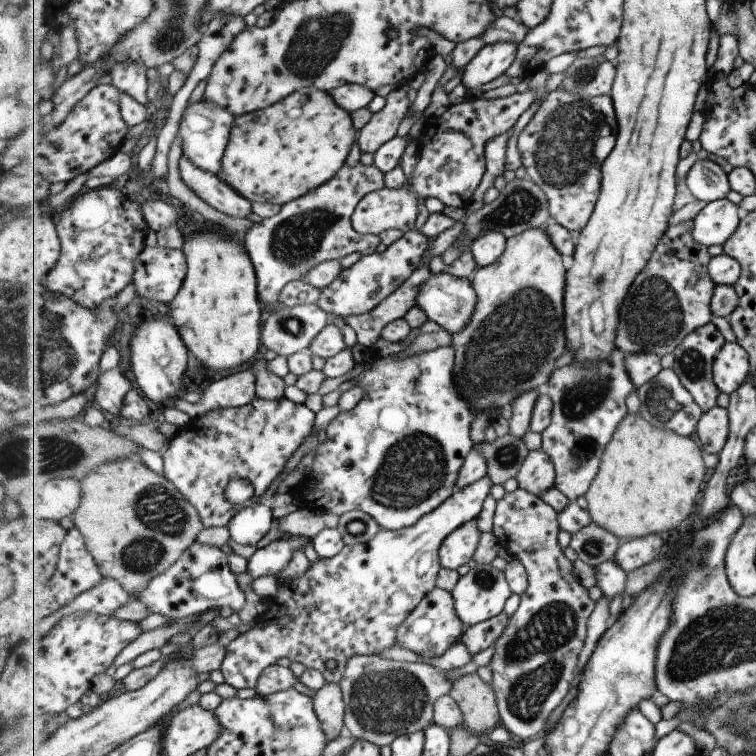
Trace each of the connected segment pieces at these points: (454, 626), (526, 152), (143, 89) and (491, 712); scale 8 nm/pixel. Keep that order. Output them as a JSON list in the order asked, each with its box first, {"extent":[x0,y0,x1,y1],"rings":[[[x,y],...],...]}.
[{"extent":[398,586,467,658],"rings":[[[438,586],[422,600],[422,604],[407,617],[406,622],[398,630],[398,646],[421,654],[426,658],[441,656],[451,646],[461,640],[467,625],[459,618],[452,591]]]},{"extent":[519,88,619,233],"rings":[[[559,88],[551,91],[551,104],[543,102],[535,120],[523,130],[519,138],[519,148],[523,152],[523,164],[527,176],[544,190],[550,204],[550,216],[561,226],[581,233],[589,224],[601,194],[602,164],[615,146],[617,134],[619,134],[619,122],[611,95],[583,96]]]},{"extent":[109,61,147,106],"rings":[[[136,61],[116,63],[109,72],[112,77],[111,84],[115,85],[122,94],[131,95],[137,102],[147,106],[147,68]]]},{"extent":[450,673,501,734],"rings":[[[477,673],[454,682],[450,695],[464,714],[464,724],[473,734],[490,734],[501,723],[498,697],[494,687]]]}]

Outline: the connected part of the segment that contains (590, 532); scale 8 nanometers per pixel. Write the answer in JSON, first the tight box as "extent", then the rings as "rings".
{"extent":[570,521,623,567],"rings":[[[593,521],[572,535],[570,545],[577,551],[580,560],[591,567],[599,567],[616,556],[623,542],[616,534]]]}

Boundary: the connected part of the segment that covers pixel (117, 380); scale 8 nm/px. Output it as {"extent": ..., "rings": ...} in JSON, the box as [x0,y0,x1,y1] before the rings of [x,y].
{"extent":[92,368,133,421],"rings":[[[118,368],[105,371],[99,374],[99,382],[96,382],[92,402],[103,408],[105,412],[117,416],[117,421],[122,421],[120,410],[131,388],[133,388],[131,380]]]}

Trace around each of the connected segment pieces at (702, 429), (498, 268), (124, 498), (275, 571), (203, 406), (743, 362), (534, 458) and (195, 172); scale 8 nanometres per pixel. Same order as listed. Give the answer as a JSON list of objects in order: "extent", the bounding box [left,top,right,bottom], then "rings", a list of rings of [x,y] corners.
[{"extent":[697,406,730,454],"rings":[[[719,406],[702,414],[698,422],[697,436],[703,442],[703,450],[709,454],[721,454],[730,435],[730,414]]]},{"extent":[453,227,569,446],"rings":[[[535,227],[507,241],[503,256],[493,264],[478,267],[472,285],[478,292],[478,306],[469,325],[453,335],[456,350],[455,380],[460,393],[474,406],[476,419],[471,429],[475,446],[485,441],[485,430],[491,425],[501,406],[507,406],[520,394],[530,390],[545,389],[558,360],[566,351],[565,296],[566,274],[569,265],[562,252],[555,246],[548,230]]]},{"extent":[72,458,206,597],"rings":[[[139,458],[101,465],[81,482],[84,494],[79,510],[72,516],[74,524],[84,536],[104,578],[120,582],[131,596],[139,597],[155,577],[175,565],[206,527],[195,505],[187,500],[179,487],[165,474],[151,470]]]},{"extent":[247,535,312,579],"rings":[[[297,535],[289,536],[281,541],[275,541],[266,547],[257,549],[256,552],[247,560],[247,572],[254,579],[265,575],[279,575],[289,564],[291,556],[297,549],[303,549],[307,544],[312,544],[311,540],[303,539]]]},{"extent":[170,368,257,418],"rings":[[[249,368],[209,385],[197,403],[190,404],[182,398],[175,398],[170,406],[186,412],[191,418],[197,418],[206,412],[220,408],[242,407],[257,396],[255,385],[254,371]]]},{"extent":[714,341,749,394],"rings":[[[737,341],[726,342],[714,360],[714,379],[720,390],[733,394],[749,376],[749,353]]]},{"extent":[516,448,556,497],"rings":[[[543,448],[530,451],[516,476],[521,489],[541,497],[556,486],[556,468],[552,458]]]},{"extent":[179,154,251,218],"rings":[[[185,154],[179,160],[179,169],[184,184],[216,210],[236,218],[246,218],[251,214],[251,201],[221,178],[221,175],[195,166]]]}]

